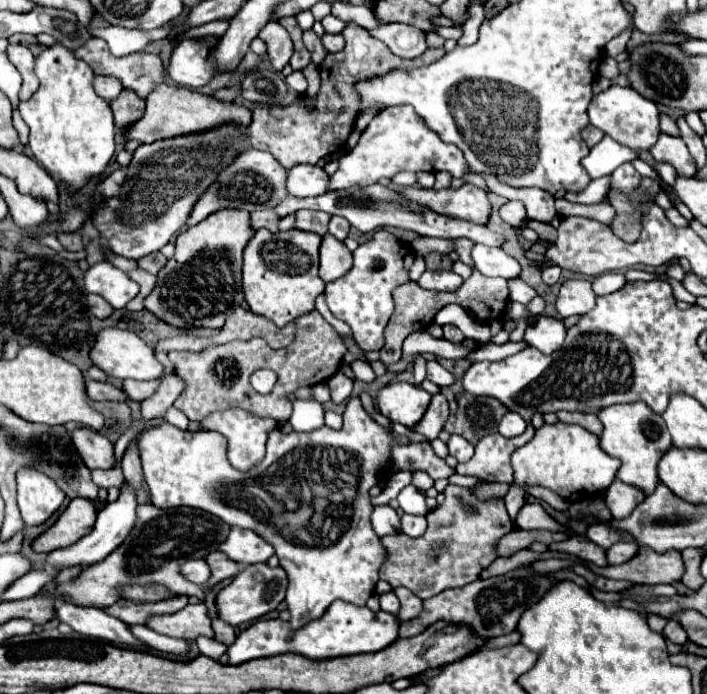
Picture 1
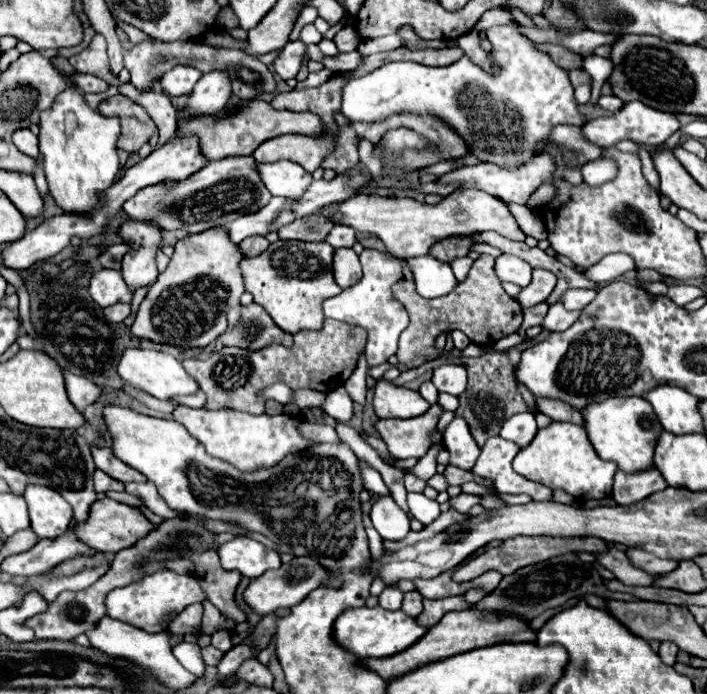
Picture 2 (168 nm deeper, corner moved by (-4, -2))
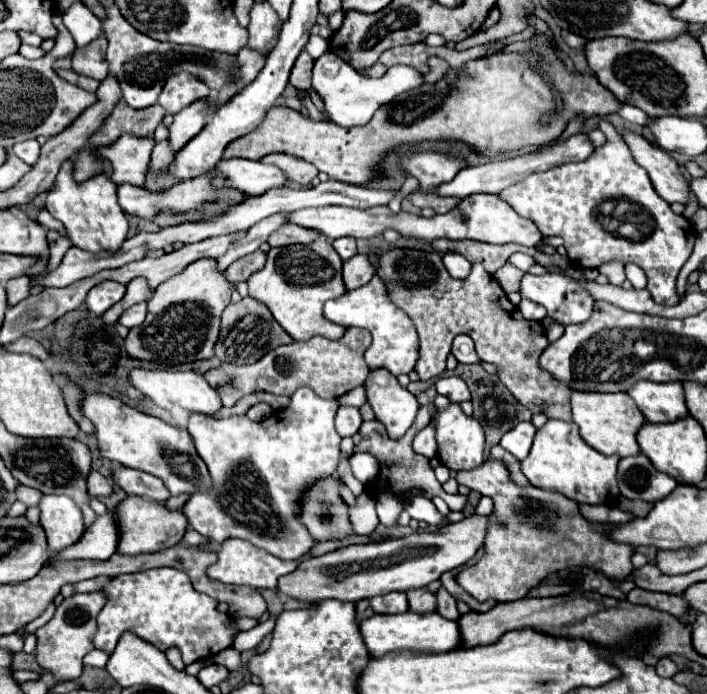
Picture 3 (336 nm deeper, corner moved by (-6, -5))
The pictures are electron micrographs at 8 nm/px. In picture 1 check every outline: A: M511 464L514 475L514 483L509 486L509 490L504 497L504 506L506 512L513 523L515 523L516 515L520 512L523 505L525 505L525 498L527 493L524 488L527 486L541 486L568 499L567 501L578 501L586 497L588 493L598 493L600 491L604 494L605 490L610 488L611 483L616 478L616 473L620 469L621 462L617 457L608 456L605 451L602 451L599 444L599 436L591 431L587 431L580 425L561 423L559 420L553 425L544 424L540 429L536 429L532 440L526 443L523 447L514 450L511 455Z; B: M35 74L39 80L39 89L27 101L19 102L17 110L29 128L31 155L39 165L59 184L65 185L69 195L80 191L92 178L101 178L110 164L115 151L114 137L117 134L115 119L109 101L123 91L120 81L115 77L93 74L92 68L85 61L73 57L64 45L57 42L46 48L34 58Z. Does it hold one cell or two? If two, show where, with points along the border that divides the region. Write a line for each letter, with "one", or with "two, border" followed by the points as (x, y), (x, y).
A: one
B: two, border (95, 75), (91, 80), (91, 86), (99, 96), (108, 102)

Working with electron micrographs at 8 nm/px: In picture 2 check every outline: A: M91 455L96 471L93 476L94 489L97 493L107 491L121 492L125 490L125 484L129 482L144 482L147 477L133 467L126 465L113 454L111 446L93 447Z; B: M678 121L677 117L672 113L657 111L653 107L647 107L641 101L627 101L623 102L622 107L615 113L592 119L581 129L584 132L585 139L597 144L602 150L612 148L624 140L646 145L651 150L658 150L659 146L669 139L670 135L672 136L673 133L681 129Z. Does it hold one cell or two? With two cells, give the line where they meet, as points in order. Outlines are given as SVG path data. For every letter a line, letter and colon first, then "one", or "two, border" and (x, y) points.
A: two, border (96, 468), (103, 474), (112, 476), (124, 484)
B: one

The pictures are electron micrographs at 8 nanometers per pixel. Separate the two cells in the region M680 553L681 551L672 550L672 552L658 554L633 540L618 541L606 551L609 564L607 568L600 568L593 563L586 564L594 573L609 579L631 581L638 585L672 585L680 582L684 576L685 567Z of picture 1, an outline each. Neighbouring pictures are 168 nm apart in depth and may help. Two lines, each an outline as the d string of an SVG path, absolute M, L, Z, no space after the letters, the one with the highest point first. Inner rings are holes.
M618 541L606 551L609 565L623 565L638 555L641 546L635 541Z
M641 546L638 555L627 564L609 565L607 568L586 564L594 573L609 579L631 581L638 585L672 585L684 576L685 567L680 553L672 550L658 554L649 547Z

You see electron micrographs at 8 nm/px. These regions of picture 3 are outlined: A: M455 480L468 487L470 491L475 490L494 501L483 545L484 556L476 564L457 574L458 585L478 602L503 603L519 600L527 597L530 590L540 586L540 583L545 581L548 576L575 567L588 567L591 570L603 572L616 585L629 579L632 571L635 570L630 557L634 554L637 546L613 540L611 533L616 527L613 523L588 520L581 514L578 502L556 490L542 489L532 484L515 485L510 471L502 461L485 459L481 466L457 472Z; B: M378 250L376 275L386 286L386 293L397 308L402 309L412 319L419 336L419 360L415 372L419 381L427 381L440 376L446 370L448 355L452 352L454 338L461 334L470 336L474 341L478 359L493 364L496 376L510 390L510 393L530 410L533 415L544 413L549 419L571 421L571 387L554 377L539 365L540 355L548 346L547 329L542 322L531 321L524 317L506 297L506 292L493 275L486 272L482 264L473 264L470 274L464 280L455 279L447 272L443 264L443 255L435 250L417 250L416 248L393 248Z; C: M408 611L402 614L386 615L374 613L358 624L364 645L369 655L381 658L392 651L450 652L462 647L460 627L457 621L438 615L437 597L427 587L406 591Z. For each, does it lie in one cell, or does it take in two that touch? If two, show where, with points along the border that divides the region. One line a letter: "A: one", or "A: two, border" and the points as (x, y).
A: one
B: one
C: two, border (409, 608), (411, 611), (418, 613), (434, 612)

